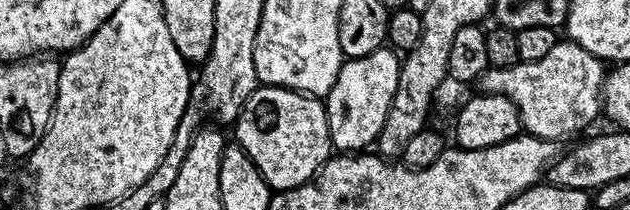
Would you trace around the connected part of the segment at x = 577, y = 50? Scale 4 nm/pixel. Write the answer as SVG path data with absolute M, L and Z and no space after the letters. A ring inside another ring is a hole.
M556 41L552 51L541 57L541 61L520 61L509 69L490 68L483 75L481 86L486 94L504 95L517 105L526 134L563 141L566 135L585 130L601 115L604 78L604 60L593 57L593 53L576 43Z

